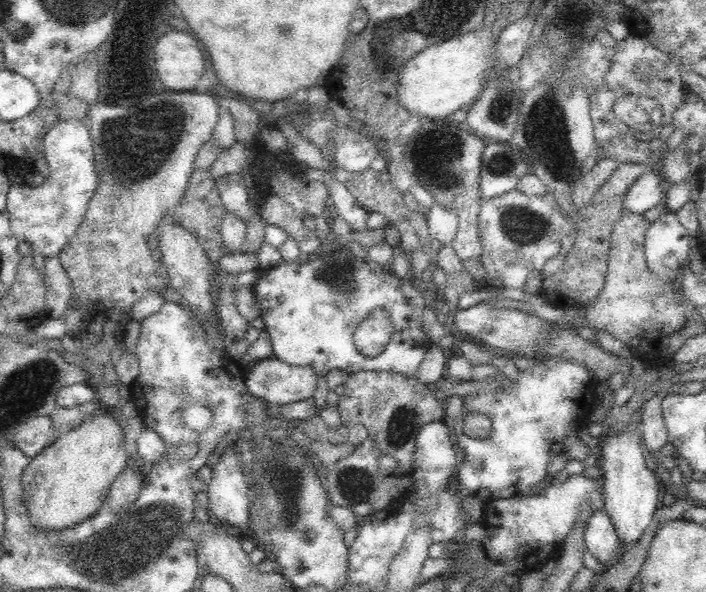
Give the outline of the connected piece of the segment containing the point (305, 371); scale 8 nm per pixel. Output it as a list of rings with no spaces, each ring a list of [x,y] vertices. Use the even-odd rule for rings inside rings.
[[[274,357],[258,361],[244,377],[250,393],[282,408],[312,397],[319,376],[309,366],[292,366]]]

